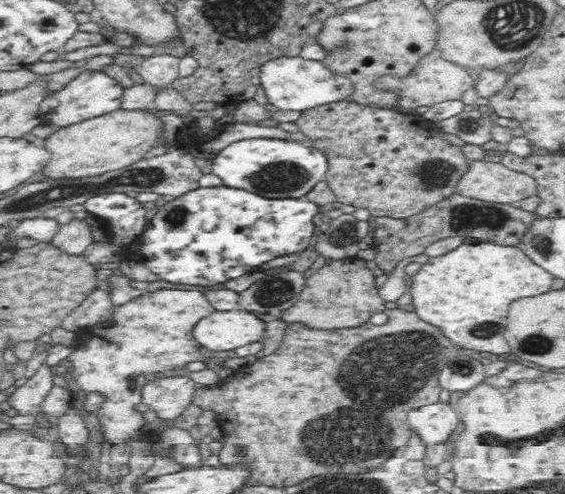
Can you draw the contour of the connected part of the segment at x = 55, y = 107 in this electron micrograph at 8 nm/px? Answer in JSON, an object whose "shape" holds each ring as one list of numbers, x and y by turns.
{"shape":[[86,68,79,76,72,78,61,88,55,89,55,92,50,92,39,104,36,116,42,123,62,129,122,109,125,90,126,88,119,81,103,71,91,71]]}

